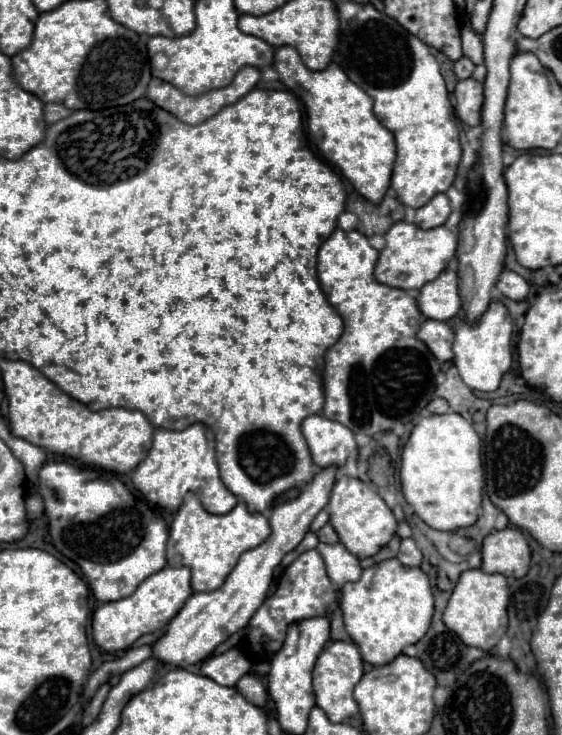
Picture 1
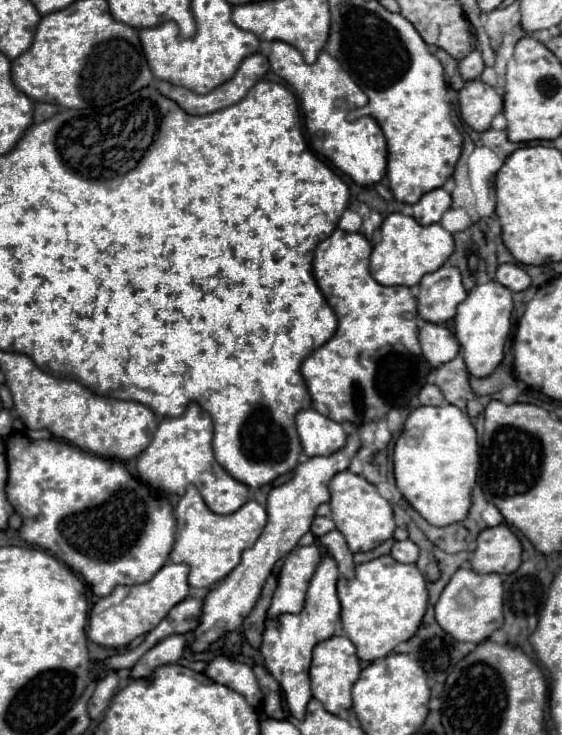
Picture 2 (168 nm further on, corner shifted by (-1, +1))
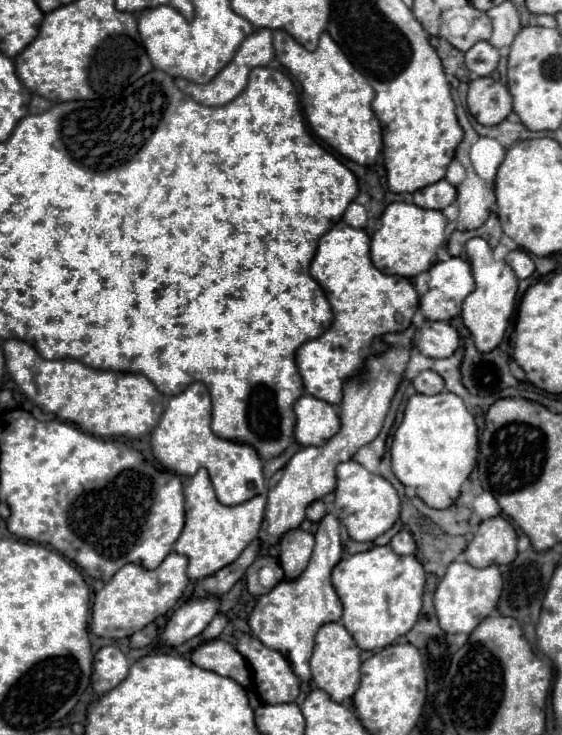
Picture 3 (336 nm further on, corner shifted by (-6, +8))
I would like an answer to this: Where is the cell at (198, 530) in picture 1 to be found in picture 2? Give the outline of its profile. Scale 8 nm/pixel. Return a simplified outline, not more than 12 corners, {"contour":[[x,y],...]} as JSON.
{"contour":[[193,485],[175,507],[169,559],[209,589],[259,539],[267,513],[249,499],[217,515]]}

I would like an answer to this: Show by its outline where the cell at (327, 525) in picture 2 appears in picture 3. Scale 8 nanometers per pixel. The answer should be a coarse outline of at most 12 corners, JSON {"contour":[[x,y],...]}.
{"contour":[[322,500],[312,502],[306,508],[306,518],[318,522],[326,514]]}

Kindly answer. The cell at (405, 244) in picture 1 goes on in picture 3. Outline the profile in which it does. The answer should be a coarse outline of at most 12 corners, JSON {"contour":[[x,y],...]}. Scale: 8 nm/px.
{"contour":[[392,202],[372,236],[384,274],[414,278],[446,240],[440,210]]}

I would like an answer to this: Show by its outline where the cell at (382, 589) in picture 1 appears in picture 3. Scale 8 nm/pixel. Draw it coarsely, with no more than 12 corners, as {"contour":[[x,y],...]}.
{"contour":[[390,546],[344,556],[332,586],[360,650],[412,630],[424,568]]}

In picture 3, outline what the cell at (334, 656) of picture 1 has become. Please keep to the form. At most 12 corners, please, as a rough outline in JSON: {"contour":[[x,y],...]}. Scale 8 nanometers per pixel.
{"contour":[[342,624],[316,634],[314,686],[334,702],[360,684],[360,648]]}

